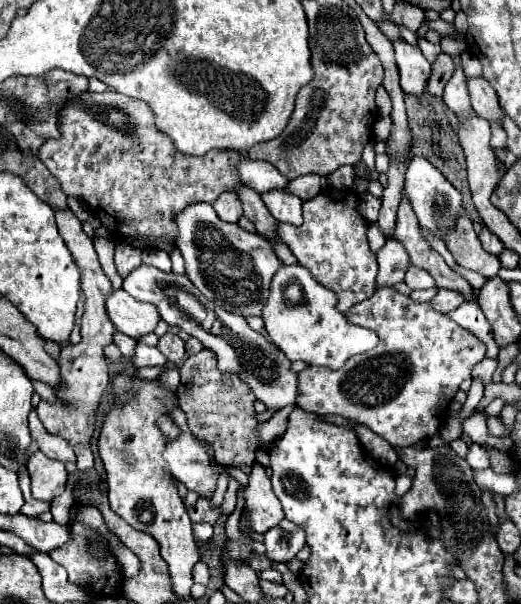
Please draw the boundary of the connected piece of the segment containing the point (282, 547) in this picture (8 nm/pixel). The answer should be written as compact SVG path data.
M281 520L279 526L271 528L265 536L267 558L275 562L287 562L297 556L297 552L305 546L305 530L289 522Z

